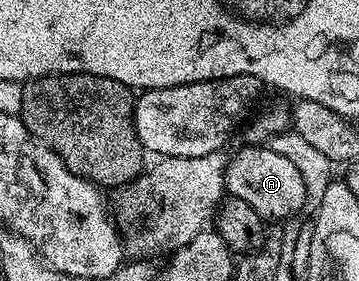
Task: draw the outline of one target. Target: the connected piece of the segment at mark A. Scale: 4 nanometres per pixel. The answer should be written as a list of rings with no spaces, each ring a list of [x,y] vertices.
[[[250,146],[254,148],[242,148],[233,157],[232,155],[226,162],[226,191],[231,196],[240,198],[256,210],[262,219],[267,222],[273,220],[286,220],[289,216],[294,216],[302,207],[308,204],[306,198],[306,187],[304,178],[300,178],[300,170],[284,154],[276,154],[269,146]]]

